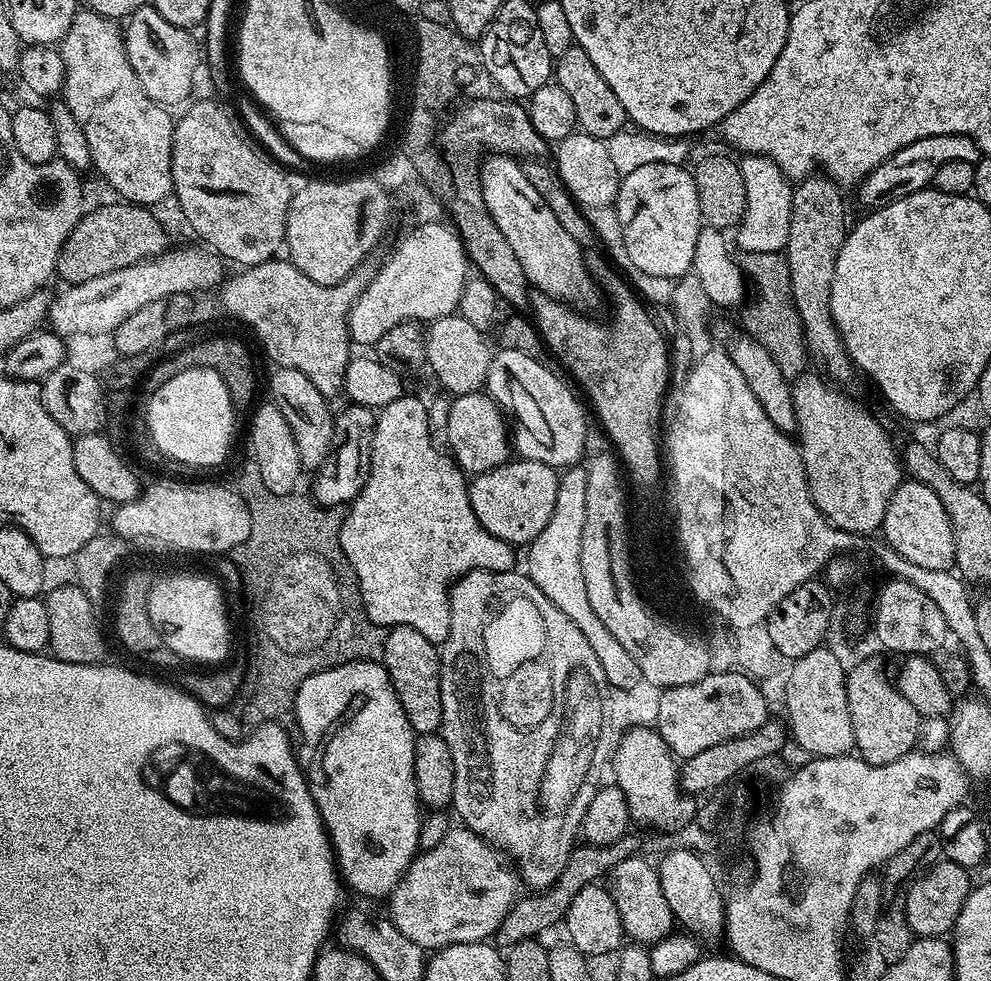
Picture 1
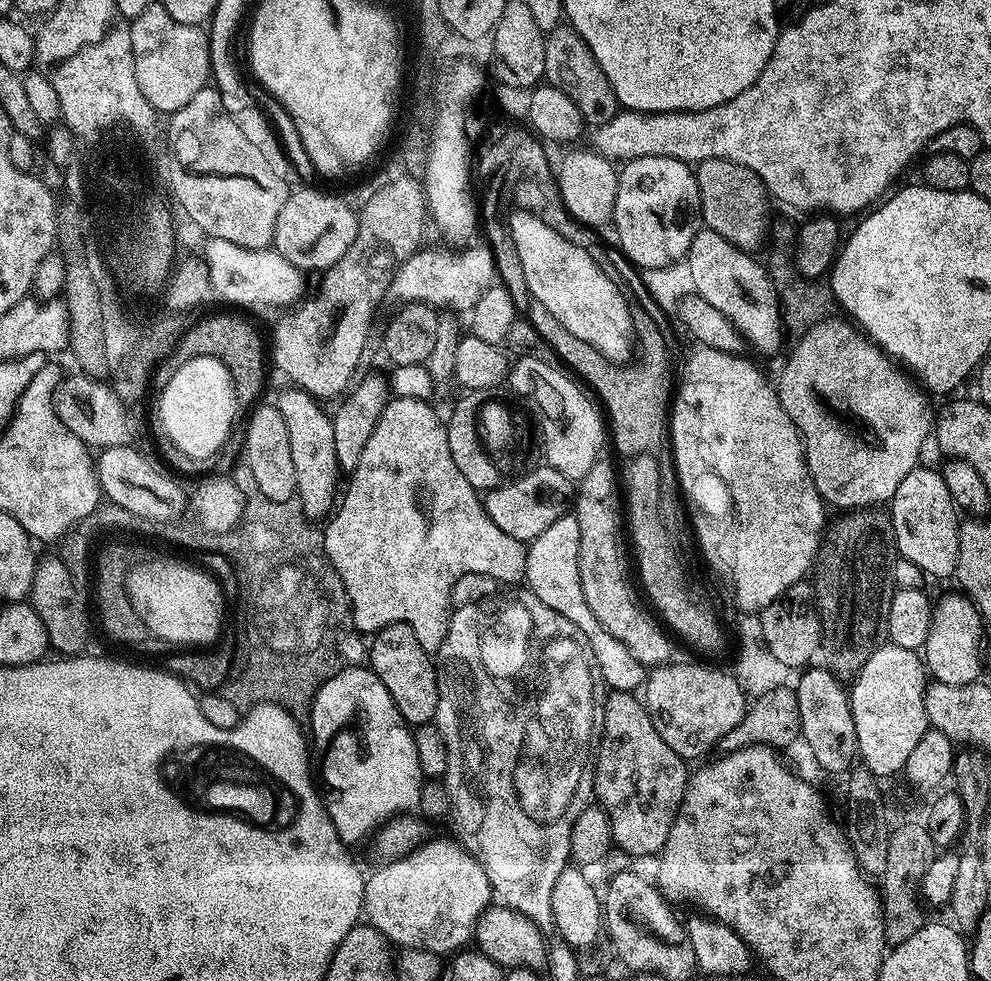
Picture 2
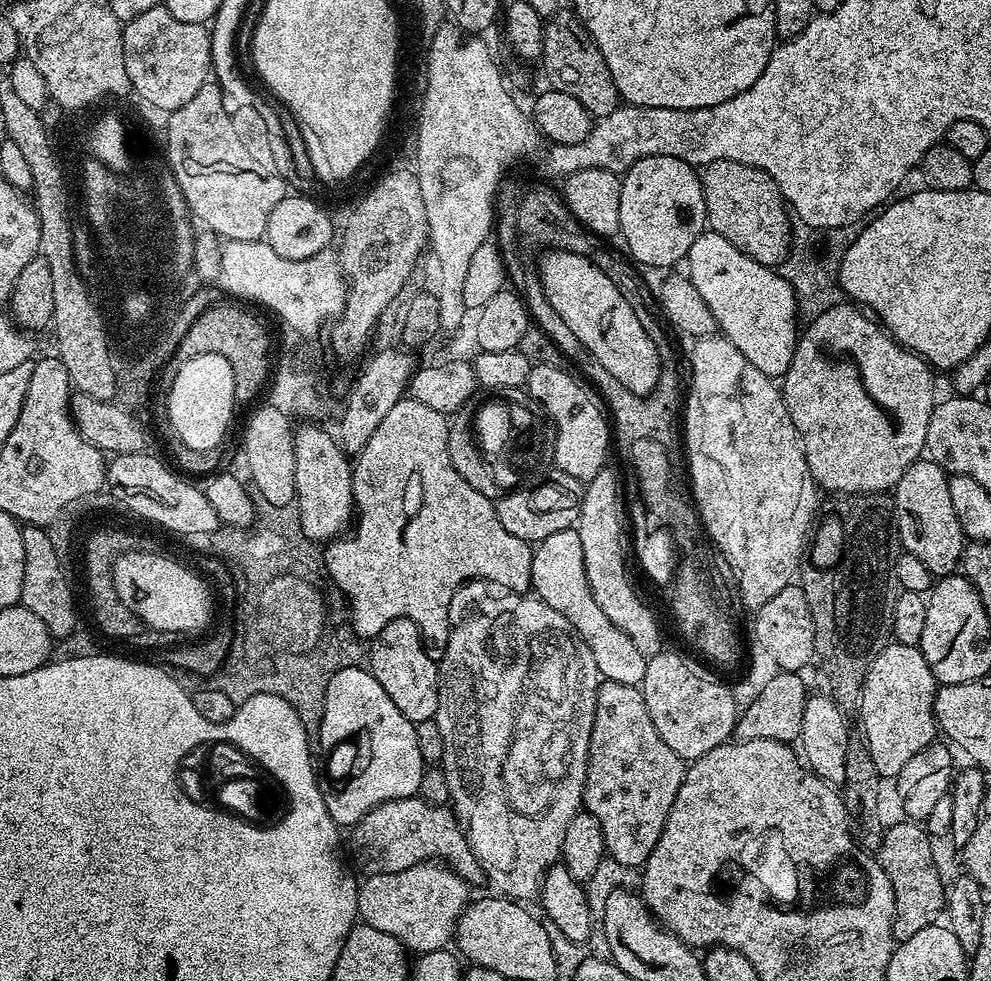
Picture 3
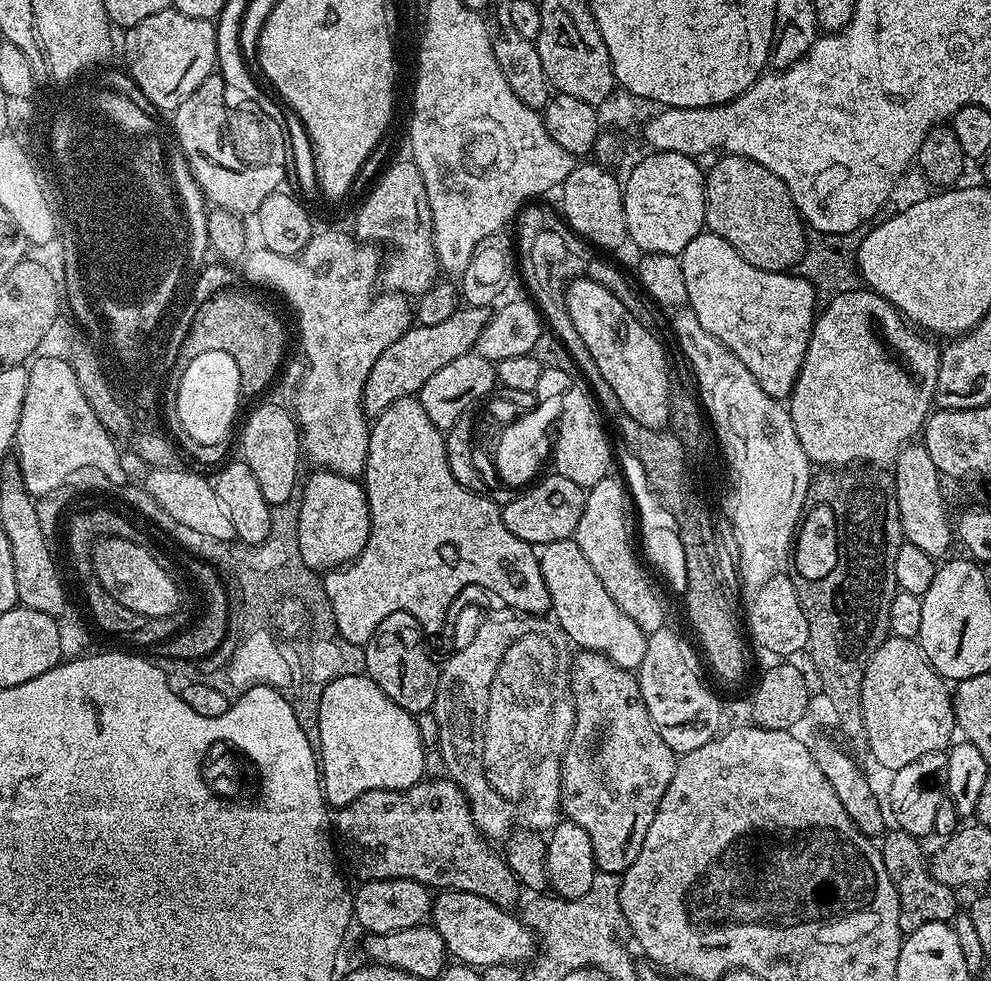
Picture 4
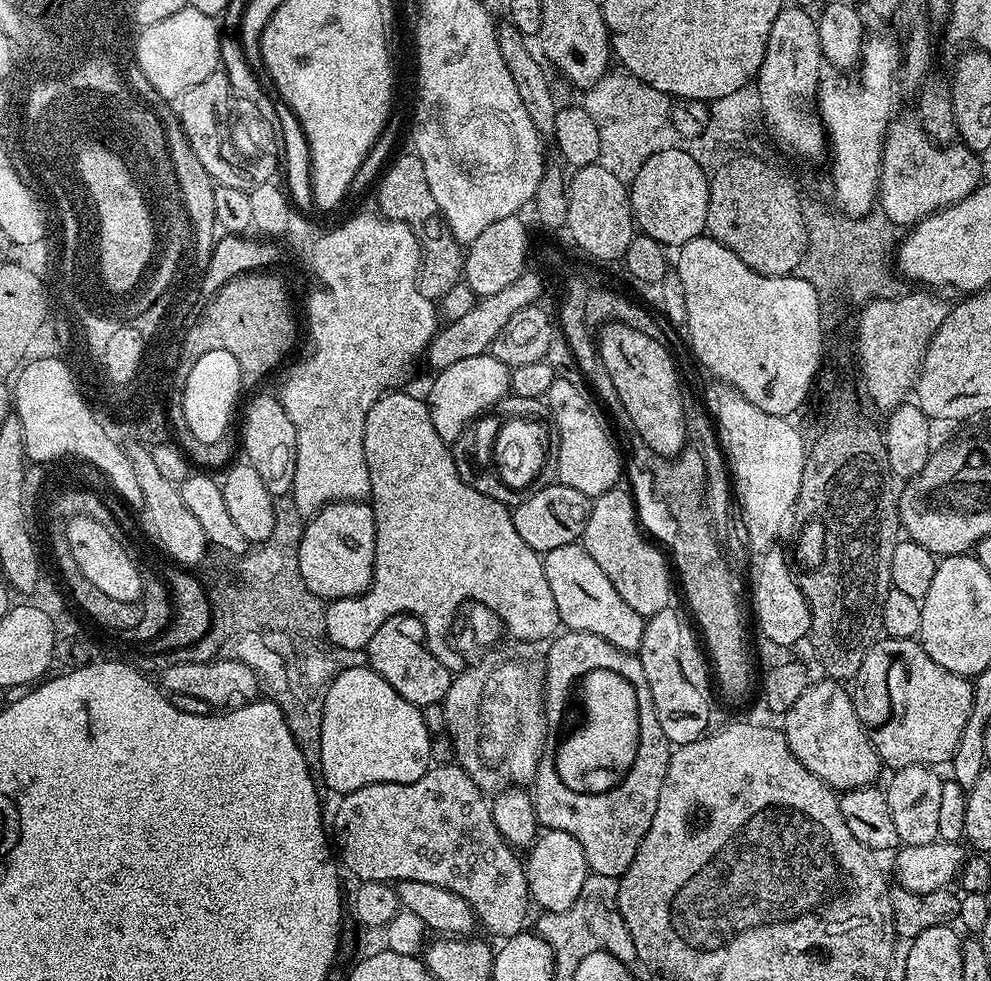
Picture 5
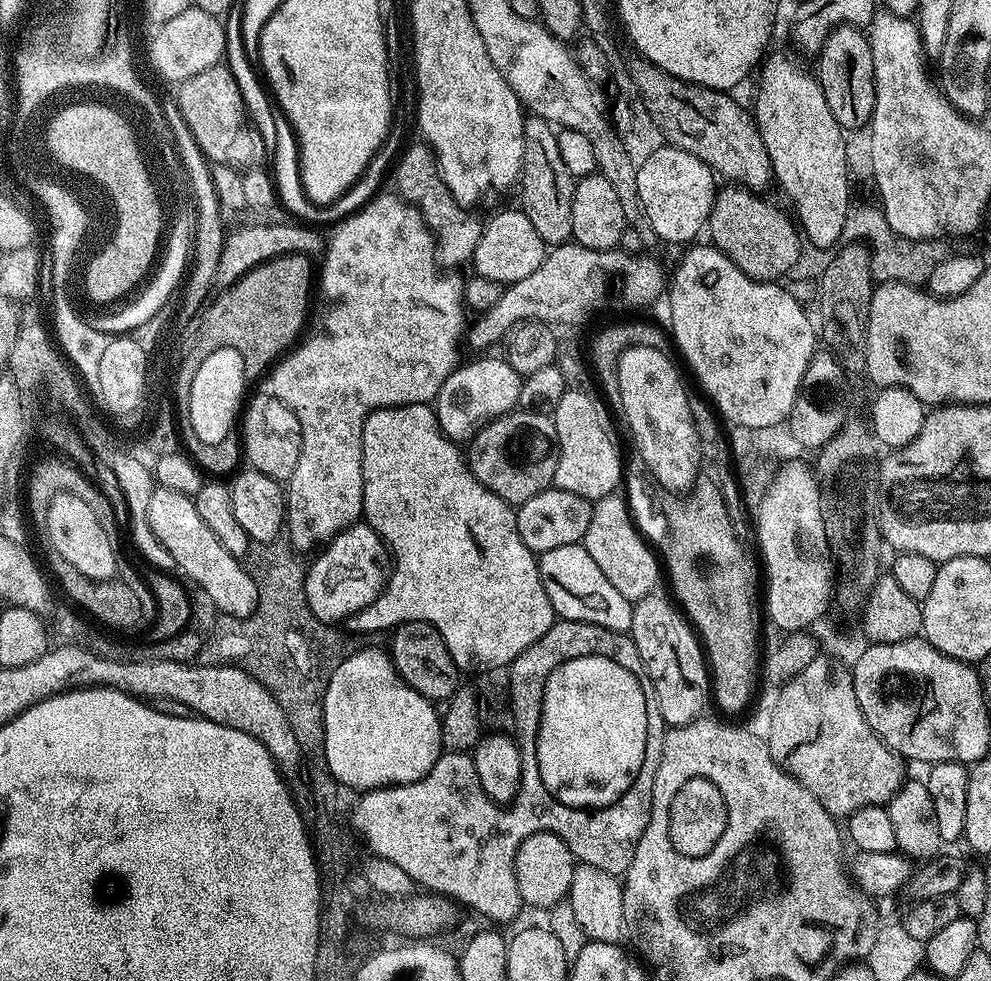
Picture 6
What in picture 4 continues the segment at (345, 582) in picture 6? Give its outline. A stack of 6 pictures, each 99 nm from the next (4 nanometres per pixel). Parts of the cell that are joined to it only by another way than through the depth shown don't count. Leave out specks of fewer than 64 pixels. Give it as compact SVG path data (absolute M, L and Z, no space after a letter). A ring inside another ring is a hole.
M323 470L313 473L308 481L303 481L298 496L300 505L295 509L298 514L298 554L306 566L317 570L342 568L357 560L370 538L368 499L359 479Z

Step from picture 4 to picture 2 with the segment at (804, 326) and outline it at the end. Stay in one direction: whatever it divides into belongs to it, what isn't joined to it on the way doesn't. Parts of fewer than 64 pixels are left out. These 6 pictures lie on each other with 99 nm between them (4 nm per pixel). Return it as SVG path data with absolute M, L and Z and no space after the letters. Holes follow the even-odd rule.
M701 227L686 257L691 287L695 295L706 298L710 306L722 310L751 347L753 344L760 352L776 352L780 343L786 340L780 300L772 279L768 277L767 267L752 256L755 255L722 238L722 234L714 234L714 230Z

